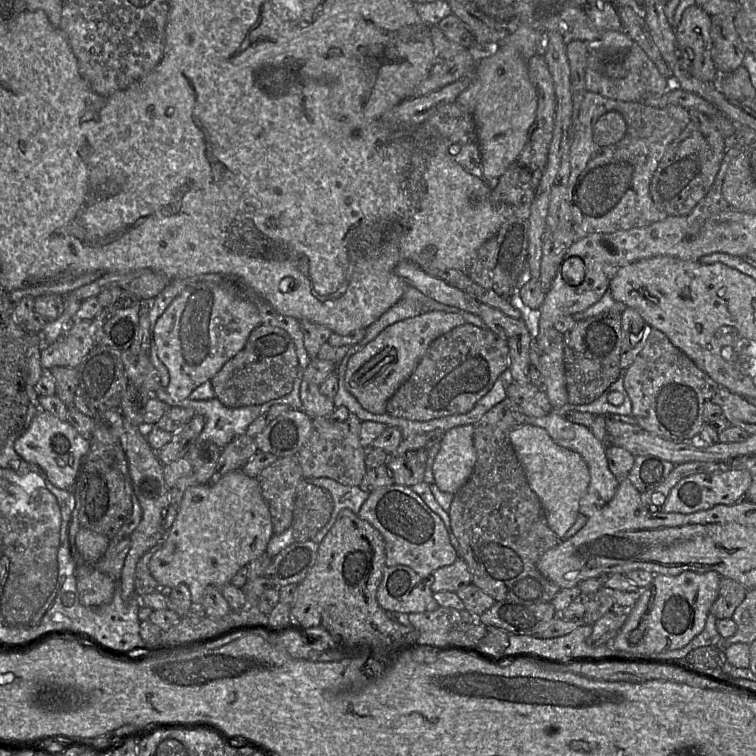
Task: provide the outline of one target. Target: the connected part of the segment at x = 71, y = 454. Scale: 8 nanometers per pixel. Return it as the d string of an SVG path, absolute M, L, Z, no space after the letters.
M39 409L27 430L15 441L14 449L23 460L39 466L55 487L70 490L76 483L76 476L90 449L90 443L69 422Z

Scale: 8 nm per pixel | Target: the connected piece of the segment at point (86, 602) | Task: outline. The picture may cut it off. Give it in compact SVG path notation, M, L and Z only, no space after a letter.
M81 564L75 570L80 603L84 606L100 606L109 603L115 593L116 584L107 574L90 564Z

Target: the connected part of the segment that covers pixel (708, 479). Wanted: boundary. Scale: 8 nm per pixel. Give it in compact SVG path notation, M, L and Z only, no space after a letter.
M728 469L711 474L691 475L680 480L671 489L662 511L666 513L691 514L720 504L733 505L745 497L751 483L751 474L744 469Z

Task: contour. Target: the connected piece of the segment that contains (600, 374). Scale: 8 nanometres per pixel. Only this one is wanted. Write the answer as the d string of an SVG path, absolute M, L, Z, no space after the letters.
M603 312L577 321L563 335L565 379L568 404L585 405L599 398L621 373L620 357L623 346L622 313Z

